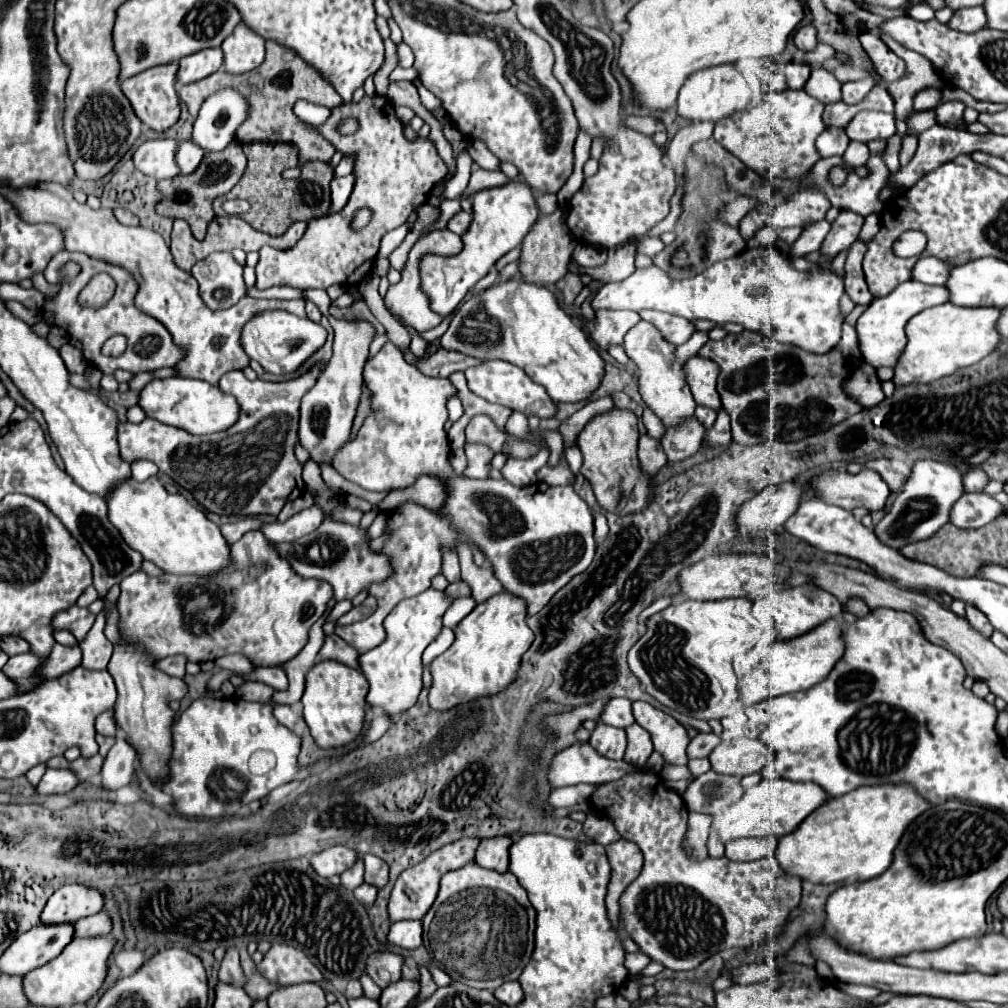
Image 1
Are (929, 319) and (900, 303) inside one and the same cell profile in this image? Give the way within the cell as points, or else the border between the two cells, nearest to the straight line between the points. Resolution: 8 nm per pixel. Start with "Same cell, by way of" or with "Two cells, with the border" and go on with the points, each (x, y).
Two cells, with the border (894, 368), (907, 346), (908, 339), (905, 328), (908, 321), (929, 307), (936, 307), (950, 302)

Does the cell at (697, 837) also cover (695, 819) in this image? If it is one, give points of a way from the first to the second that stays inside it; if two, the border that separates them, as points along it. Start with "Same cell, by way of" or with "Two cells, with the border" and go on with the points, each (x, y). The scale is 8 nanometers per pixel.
Same cell, by way of (697, 828)

